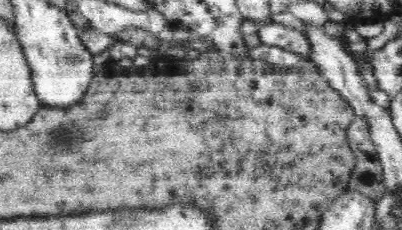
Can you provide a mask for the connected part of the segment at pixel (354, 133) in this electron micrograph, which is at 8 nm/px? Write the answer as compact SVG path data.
M356 117L346 129L346 134L355 158L355 165L348 179L348 189L377 202L385 195L386 187L377 150L368 134L368 121Z

